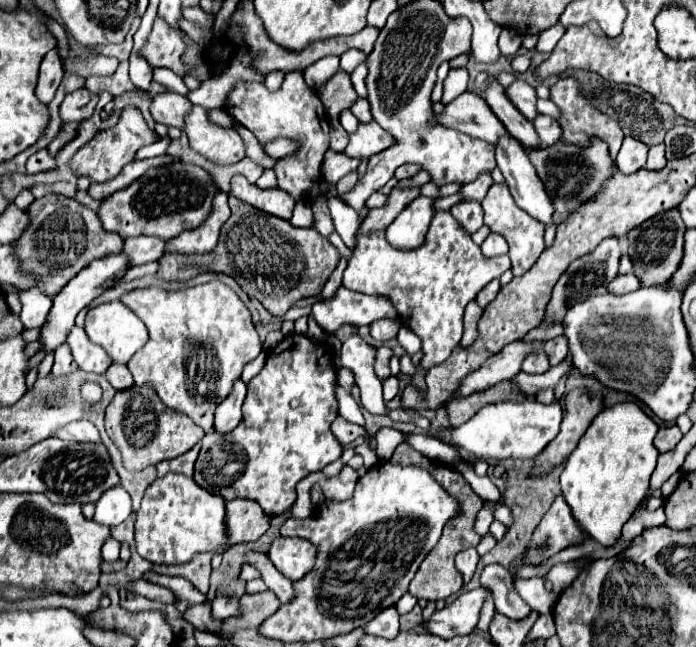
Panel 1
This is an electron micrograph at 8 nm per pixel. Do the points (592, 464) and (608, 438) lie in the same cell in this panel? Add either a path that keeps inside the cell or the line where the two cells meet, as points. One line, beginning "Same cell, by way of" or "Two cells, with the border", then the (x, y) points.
Same cell, by way of (595, 450)

